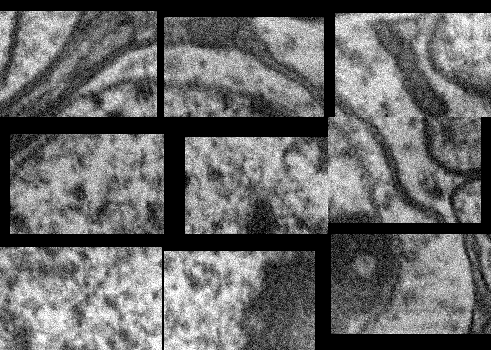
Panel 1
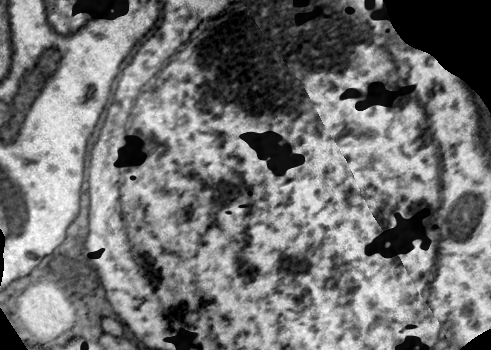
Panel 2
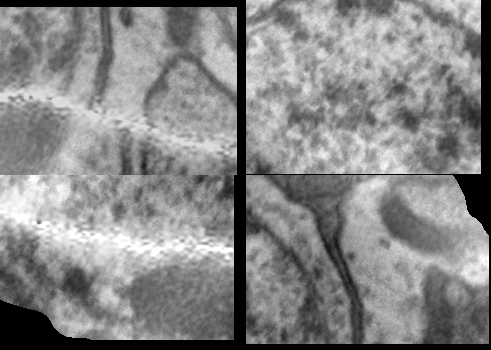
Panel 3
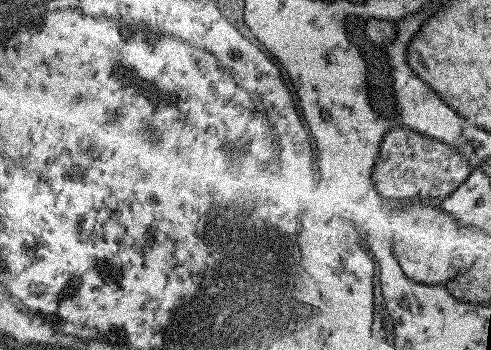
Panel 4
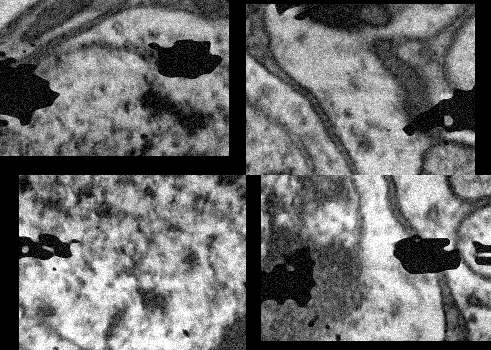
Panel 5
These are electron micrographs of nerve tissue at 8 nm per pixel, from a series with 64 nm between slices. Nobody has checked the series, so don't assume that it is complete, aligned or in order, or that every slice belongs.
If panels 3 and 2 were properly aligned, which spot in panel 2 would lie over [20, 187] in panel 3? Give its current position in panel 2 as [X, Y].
[388, 202]

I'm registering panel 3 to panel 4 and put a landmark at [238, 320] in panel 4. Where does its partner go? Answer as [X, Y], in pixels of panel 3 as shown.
[199, 308]

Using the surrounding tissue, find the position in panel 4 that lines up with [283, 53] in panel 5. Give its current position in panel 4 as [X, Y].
[258, 20]

